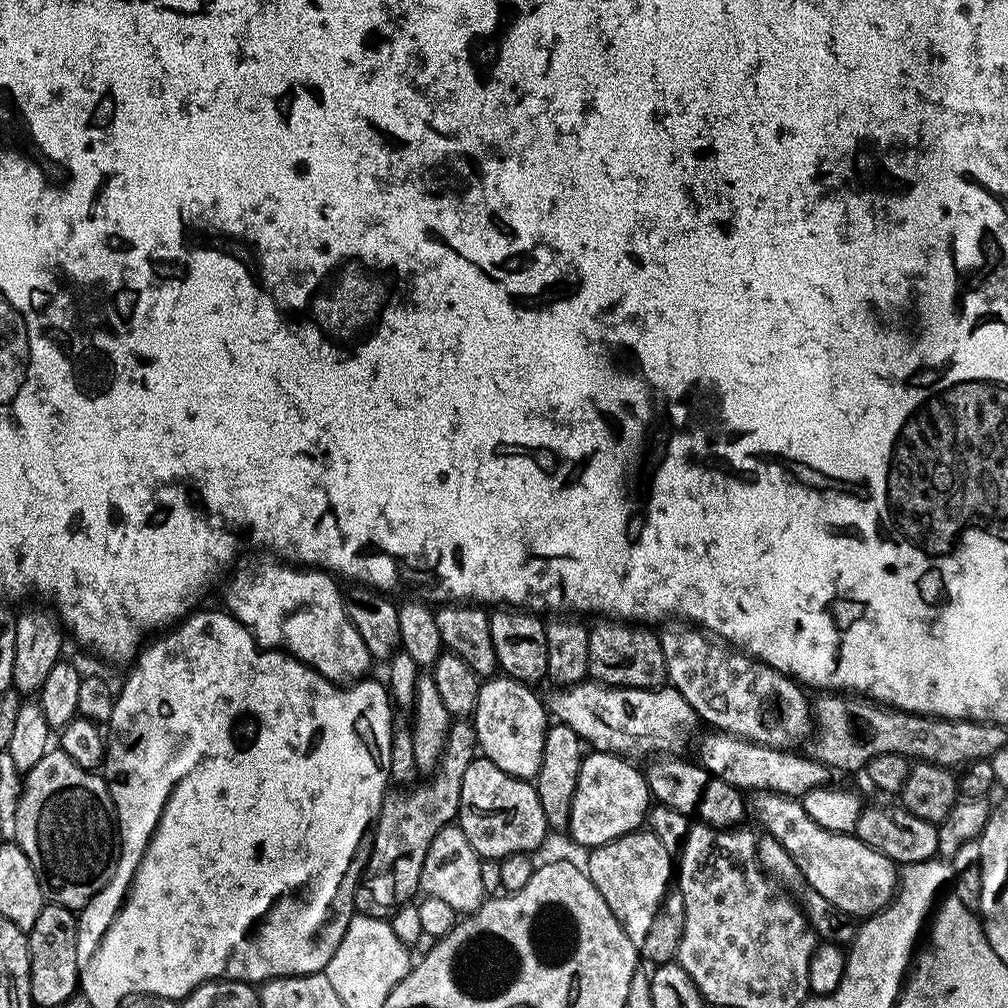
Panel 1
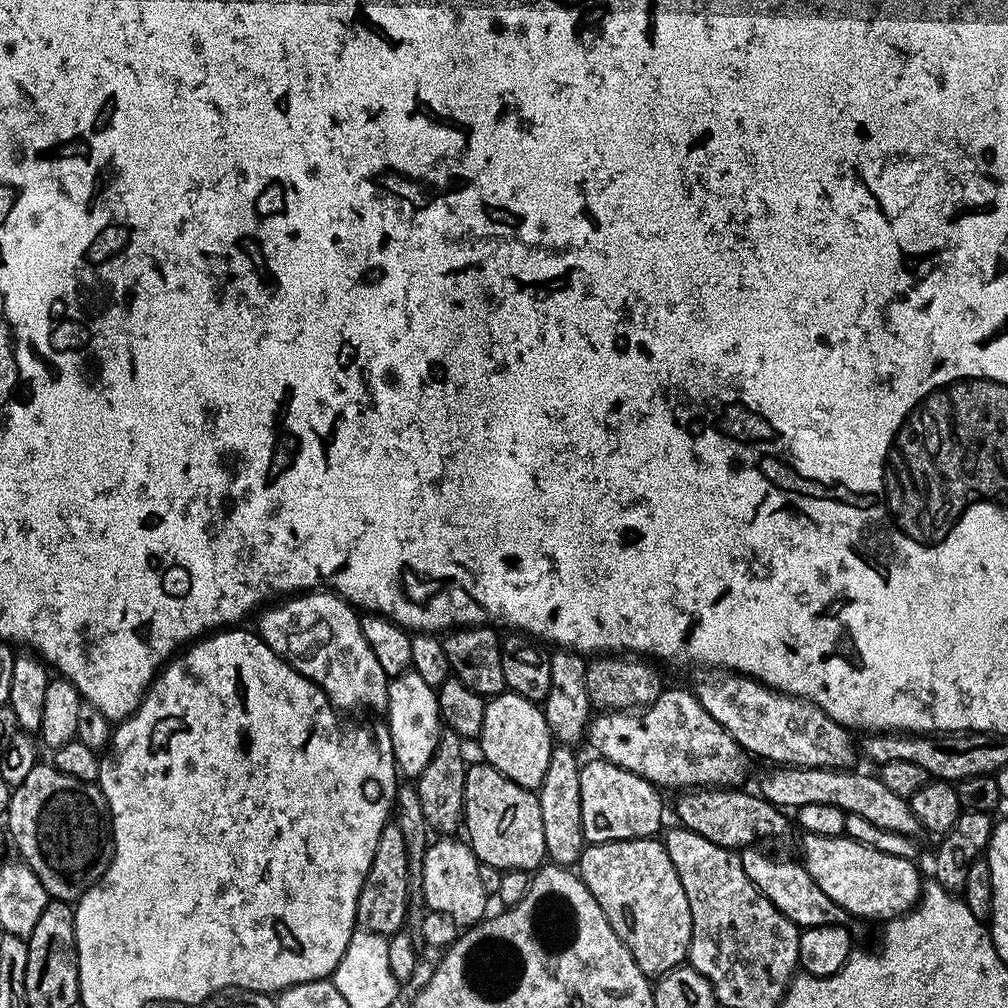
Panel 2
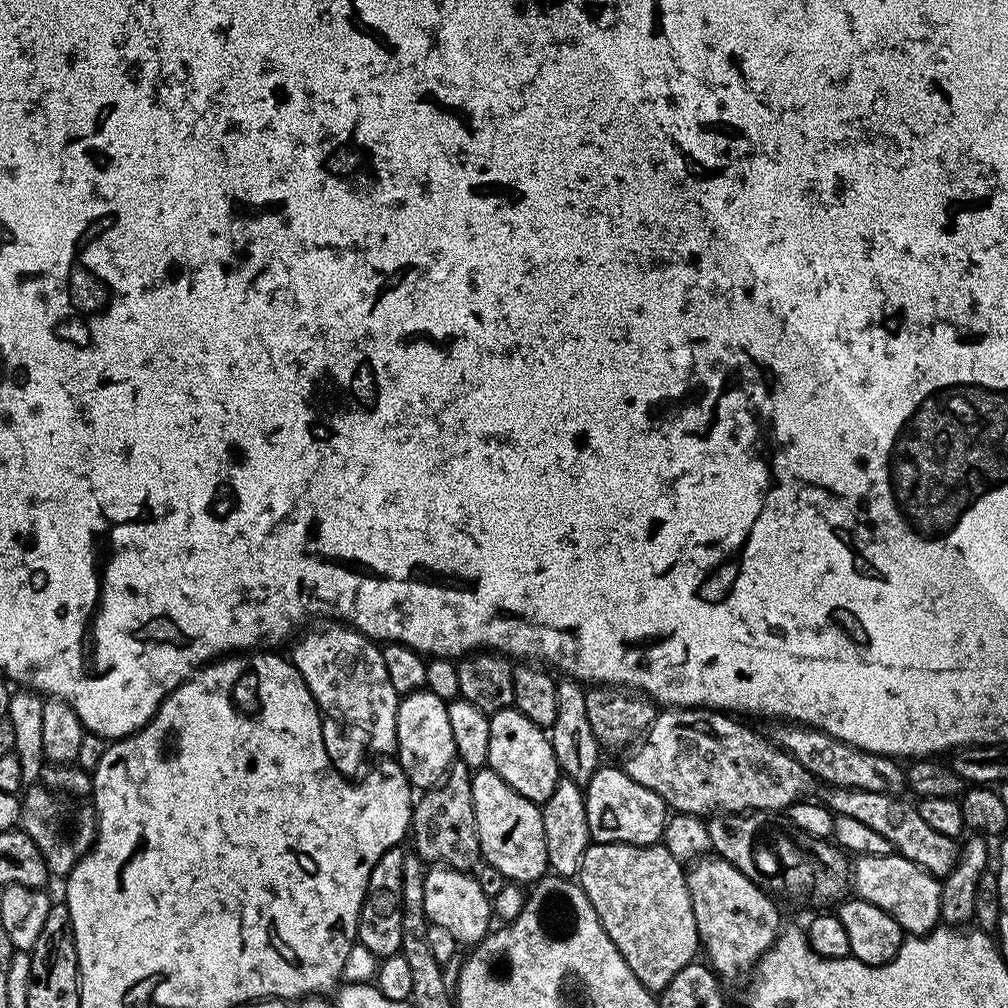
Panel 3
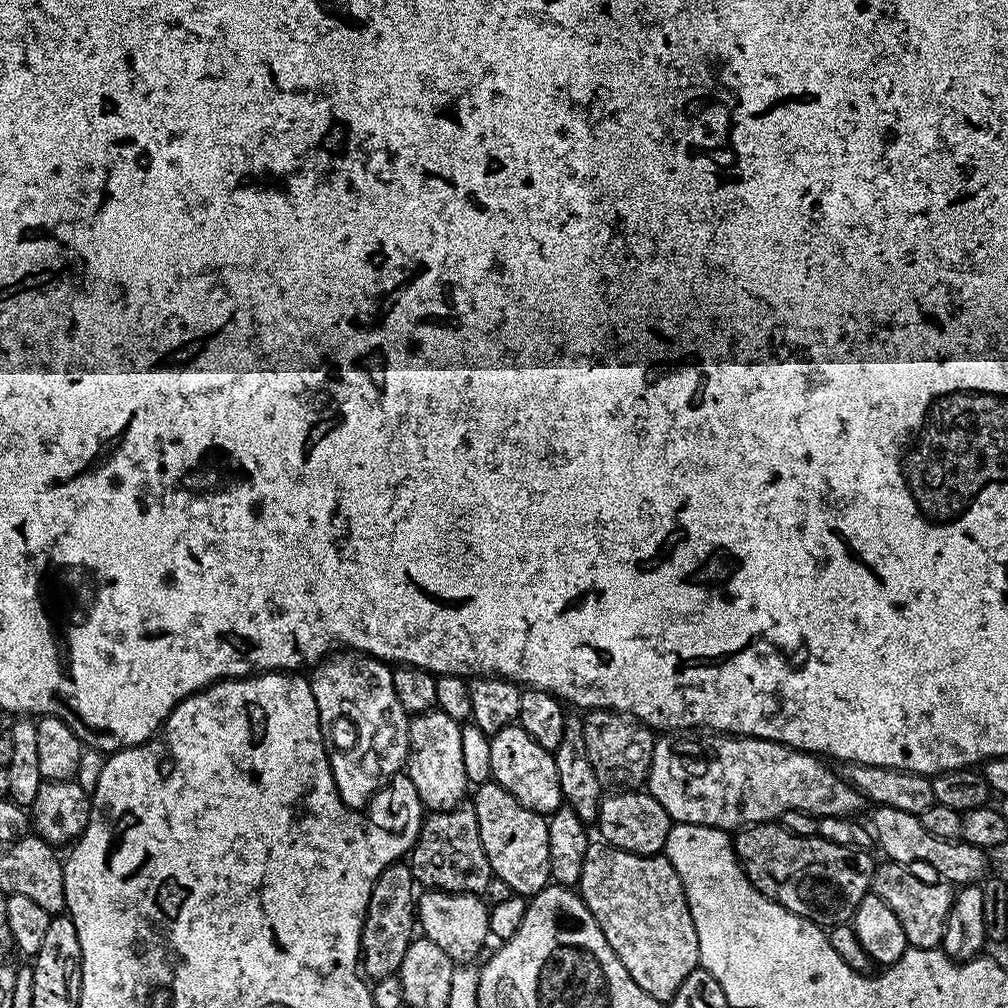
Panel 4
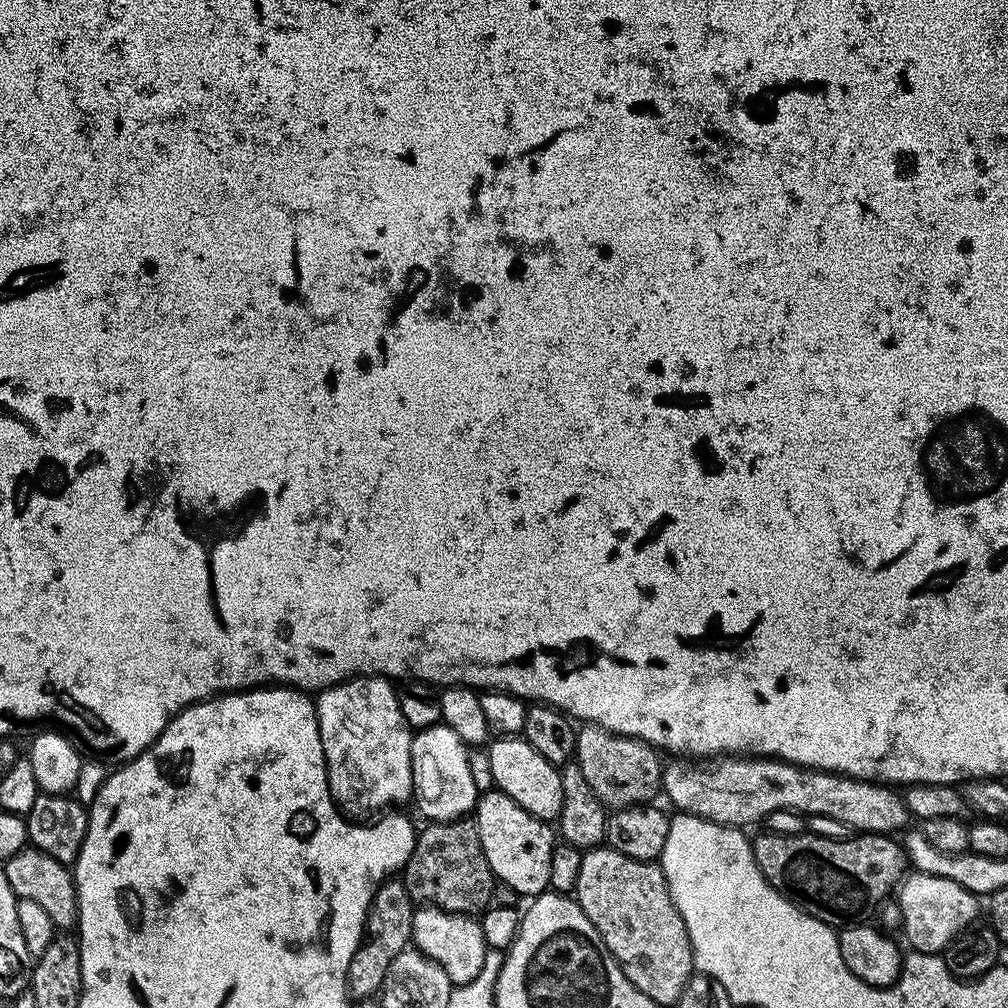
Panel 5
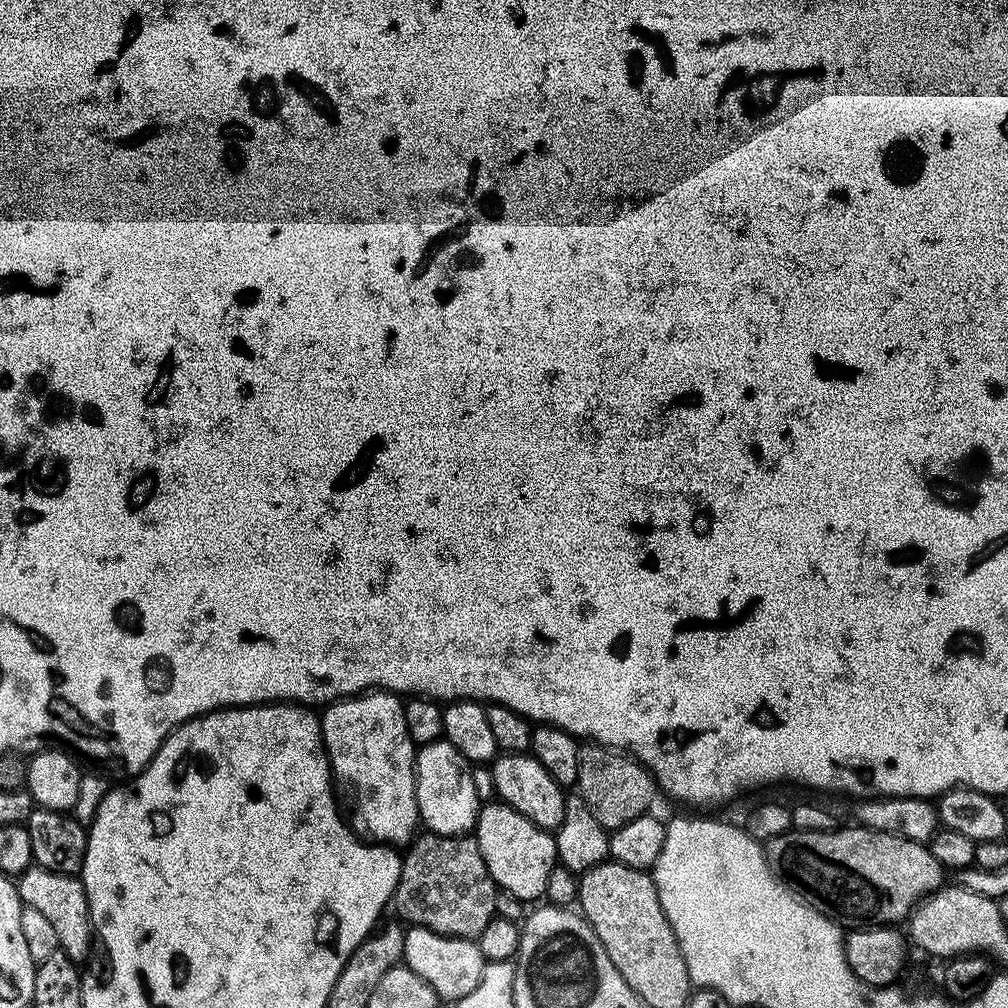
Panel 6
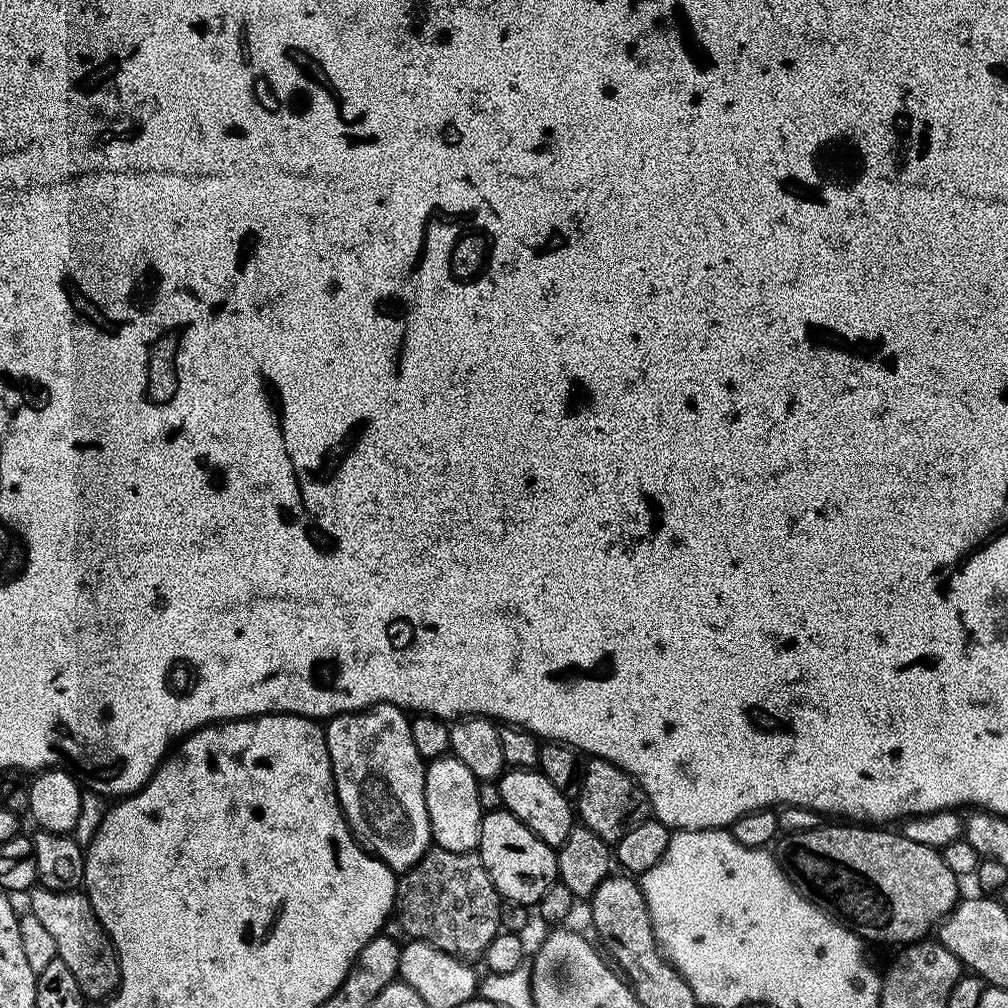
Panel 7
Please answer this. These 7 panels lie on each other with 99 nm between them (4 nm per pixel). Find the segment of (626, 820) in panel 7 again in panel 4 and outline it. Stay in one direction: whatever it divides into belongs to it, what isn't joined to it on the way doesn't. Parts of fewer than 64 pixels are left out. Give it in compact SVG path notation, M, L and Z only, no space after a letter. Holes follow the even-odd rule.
M611 710L585 711L580 729L586 738L590 766L594 766L594 774L598 774L601 789L640 790L645 787L657 741L653 729L623 712Z

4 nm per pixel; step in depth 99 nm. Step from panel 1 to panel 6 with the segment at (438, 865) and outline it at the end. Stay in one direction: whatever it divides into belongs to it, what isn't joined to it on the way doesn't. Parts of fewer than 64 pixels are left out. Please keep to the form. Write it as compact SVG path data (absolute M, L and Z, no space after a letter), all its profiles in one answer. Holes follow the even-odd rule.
M412 926L404 934L403 963L410 970L414 970L418 978L430 982L441 1001L459 1002L466 998L466 994L470 994L470 990L478 986L478 982L484 976L486 961L475 939L464 940L460 936L443 936L434 930Z

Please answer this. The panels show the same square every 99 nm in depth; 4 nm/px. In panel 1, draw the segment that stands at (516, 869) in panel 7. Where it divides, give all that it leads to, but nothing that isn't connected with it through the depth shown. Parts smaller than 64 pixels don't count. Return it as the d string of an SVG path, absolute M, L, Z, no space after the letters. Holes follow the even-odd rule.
M486 758L472 760L462 777L458 826L480 857L498 861L519 852L535 853L544 835L550 832L535 787L527 780L506 774L506 770Z

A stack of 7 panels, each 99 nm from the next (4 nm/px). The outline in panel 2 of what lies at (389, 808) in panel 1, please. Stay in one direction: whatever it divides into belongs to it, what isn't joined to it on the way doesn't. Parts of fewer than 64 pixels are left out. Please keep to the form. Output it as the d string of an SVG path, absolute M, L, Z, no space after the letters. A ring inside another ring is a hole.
M387 824L378 838L374 862L364 879L356 907L356 923L376 935L391 937L405 927L408 910L408 858L406 842L395 824Z

